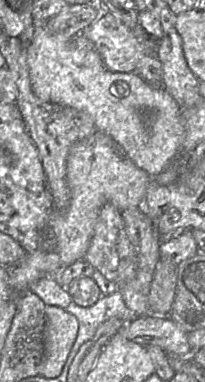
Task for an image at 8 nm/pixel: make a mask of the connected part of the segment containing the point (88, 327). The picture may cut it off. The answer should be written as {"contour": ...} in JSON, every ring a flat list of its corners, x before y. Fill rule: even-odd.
{"contour":[[120,291,102,296,91,307,81,307,71,302,66,311,73,314,79,322,75,347,71,350,66,361,66,364,70,365,74,358,77,357,80,347,94,337,97,329,103,323,110,319,121,319,124,322,130,323,138,318,136,313,126,306]]}

